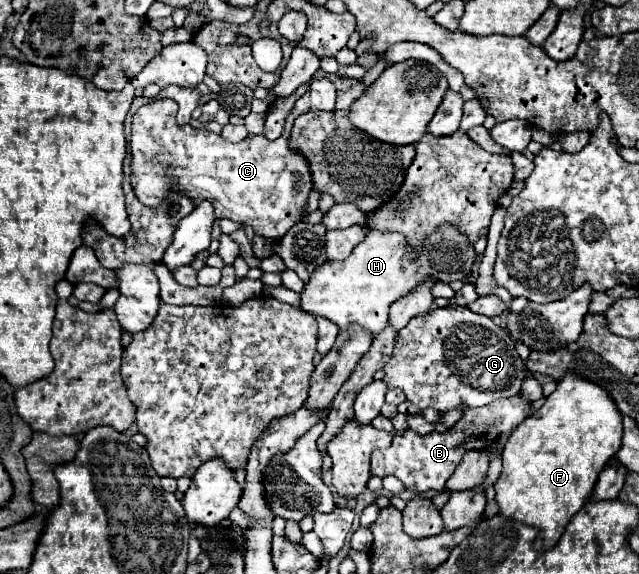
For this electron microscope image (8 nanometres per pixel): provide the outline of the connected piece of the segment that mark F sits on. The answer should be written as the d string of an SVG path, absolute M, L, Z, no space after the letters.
M566 373L558 381L556 391L548 395L546 403L532 417L520 423L504 445L502 473L494 483L500 515L536 527L538 537L532 543L534 549L538 551L552 549L562 537L568 521L582 509L582 505L590 497L598 473L604 469L608 459L616 455L620 443L622 443L622 415L618 413L612 397L600 385L586 381L574 373Z

